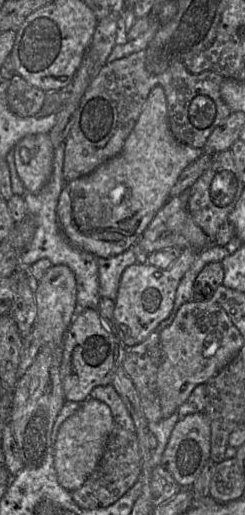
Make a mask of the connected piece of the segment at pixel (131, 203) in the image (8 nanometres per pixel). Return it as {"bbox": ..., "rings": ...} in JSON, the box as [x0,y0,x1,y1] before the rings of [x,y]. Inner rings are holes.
{"bbox":[56,86,203,258],"rings":[[[155,86],[145,100],[141,113],[119,154],[108,159],[91,173],[67,182],[57,204],[56,214],[66,238],[97,258],[118,255],[137,243],[156,213],[170,198],[170,190],[184,168],[203,154],[202,149],[178,141],[169,127],[164,89]]]}

